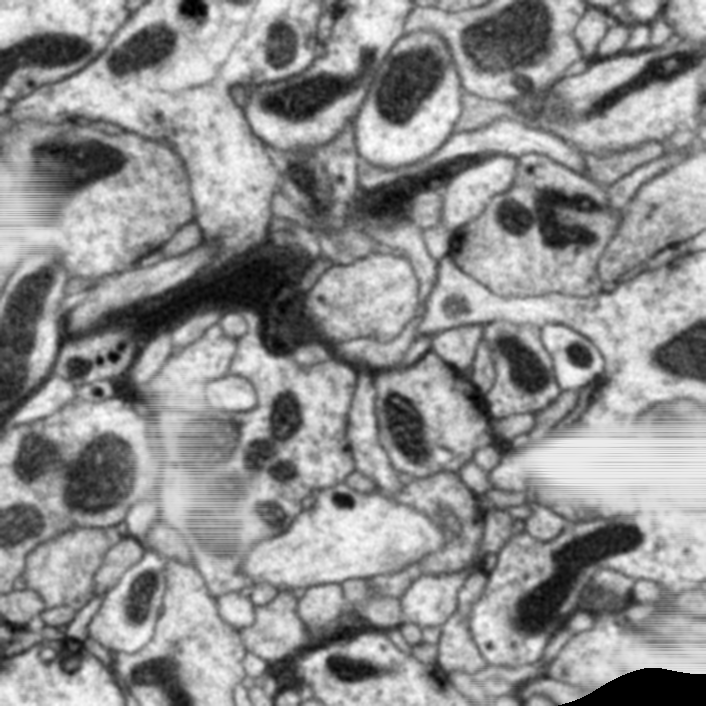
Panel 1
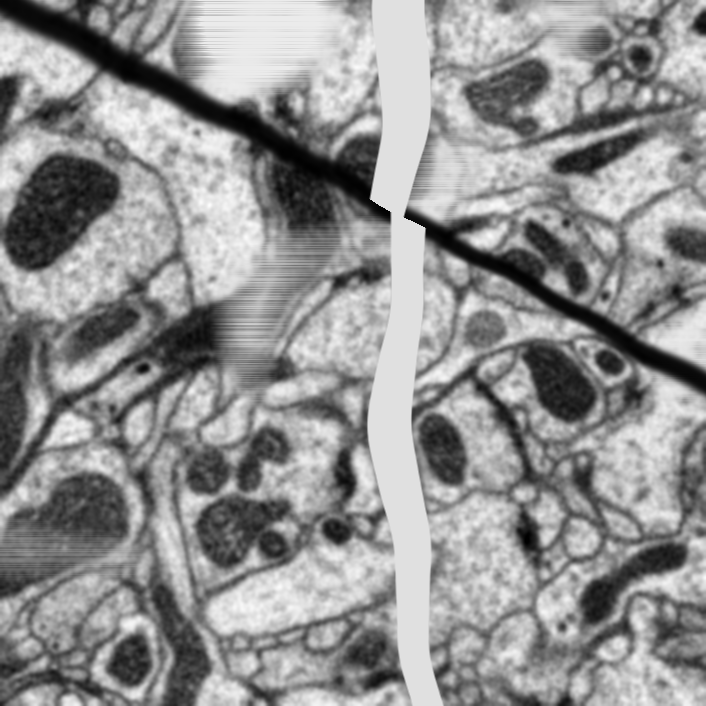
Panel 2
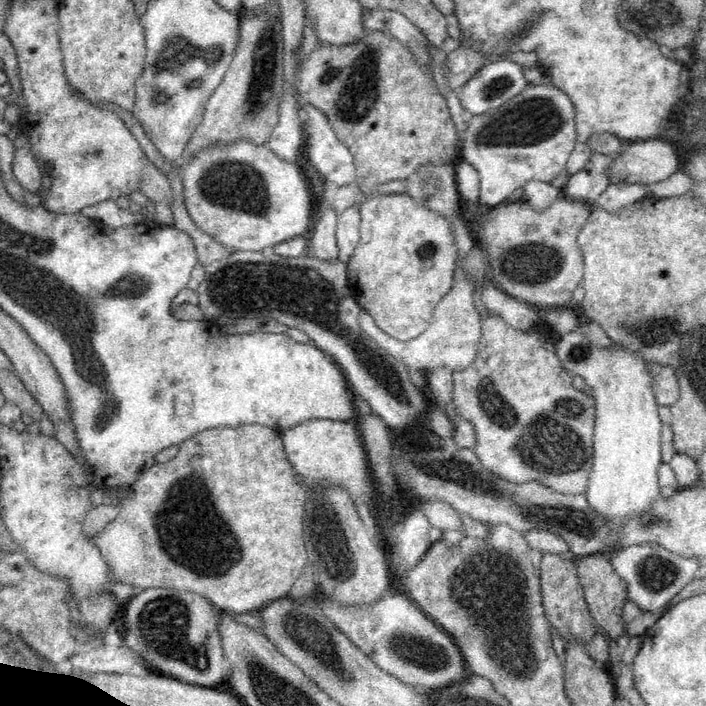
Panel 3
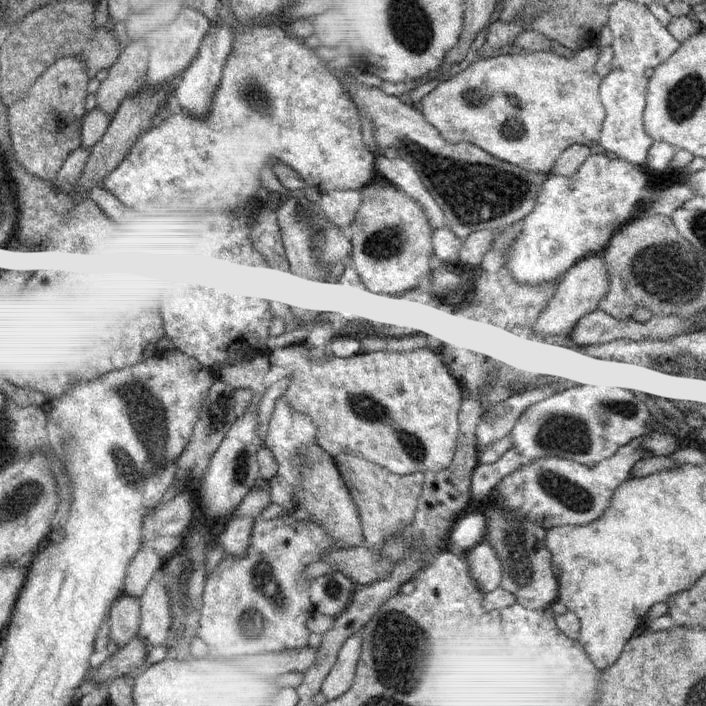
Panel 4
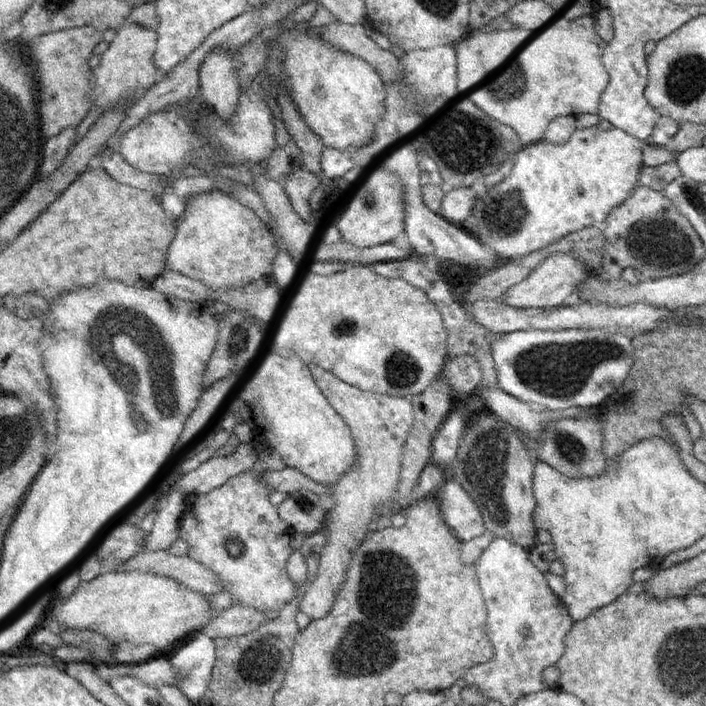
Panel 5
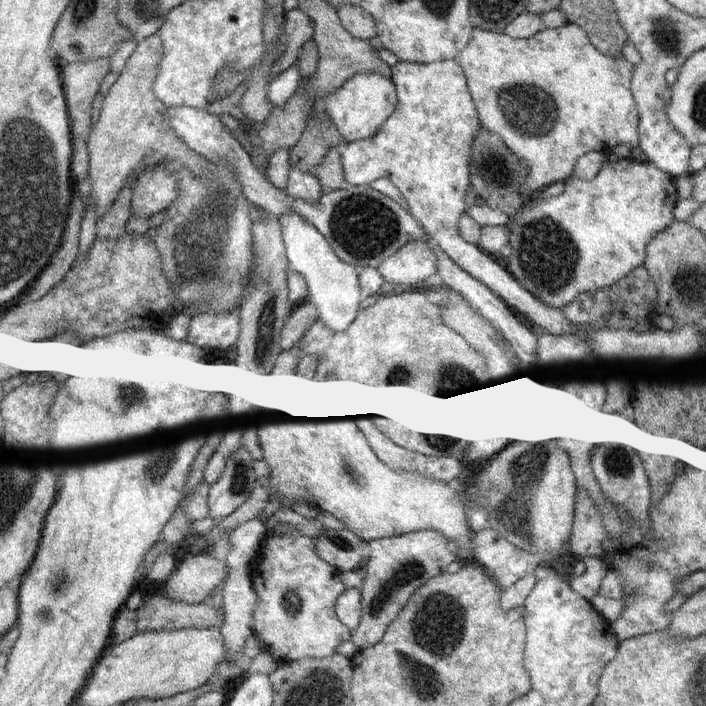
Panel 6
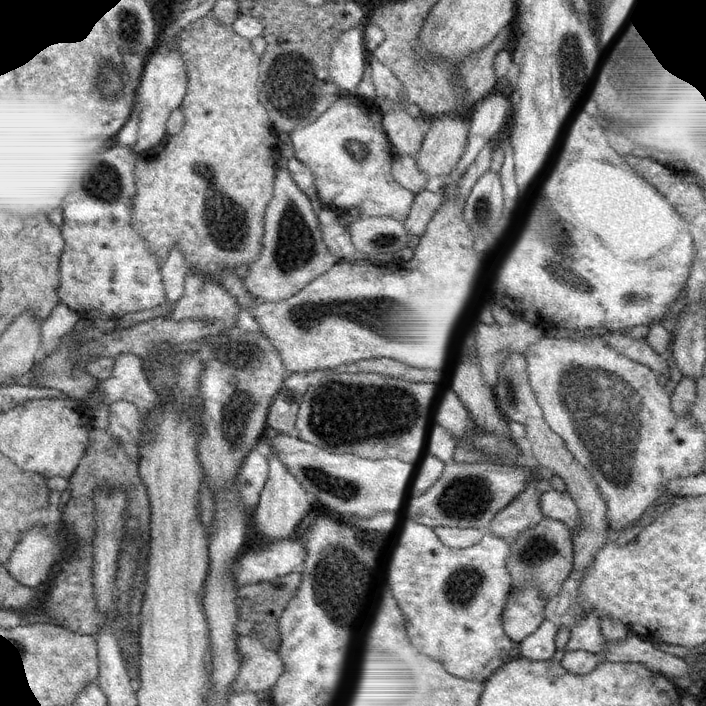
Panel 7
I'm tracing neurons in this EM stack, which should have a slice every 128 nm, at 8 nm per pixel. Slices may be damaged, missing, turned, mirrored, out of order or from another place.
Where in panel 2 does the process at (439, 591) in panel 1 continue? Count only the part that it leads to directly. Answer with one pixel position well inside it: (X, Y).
(466, 647)

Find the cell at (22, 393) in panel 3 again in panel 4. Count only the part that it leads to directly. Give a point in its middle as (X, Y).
(128, 77)

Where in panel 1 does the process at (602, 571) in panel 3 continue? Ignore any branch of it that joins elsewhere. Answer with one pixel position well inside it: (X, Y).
(120, 558)

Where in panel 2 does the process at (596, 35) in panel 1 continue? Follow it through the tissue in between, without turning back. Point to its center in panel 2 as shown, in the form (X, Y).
(593, 99)

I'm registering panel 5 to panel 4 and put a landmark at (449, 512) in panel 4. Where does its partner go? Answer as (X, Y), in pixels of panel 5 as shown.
(433, 438)

